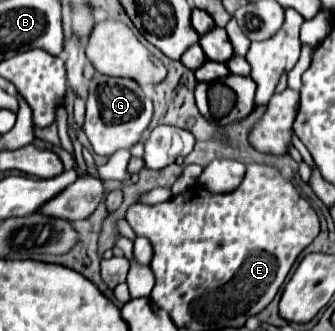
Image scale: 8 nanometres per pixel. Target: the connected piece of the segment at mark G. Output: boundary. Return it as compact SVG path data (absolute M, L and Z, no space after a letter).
M95 72L89 80L87 94L87 114L85 114L85 134L99 156L111 156L121 148L131 148L139 142L141 132L149 126L153 116L153 104L143 94L141 86L131 78L113 78Z

